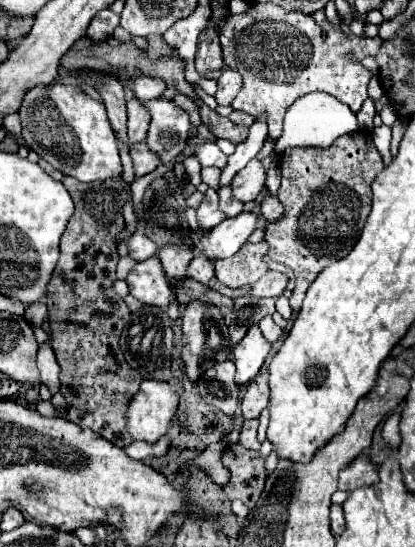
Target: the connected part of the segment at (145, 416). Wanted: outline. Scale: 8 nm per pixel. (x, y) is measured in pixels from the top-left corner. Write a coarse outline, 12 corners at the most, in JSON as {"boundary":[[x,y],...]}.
{"boundary":[[144,380],[128,404],[132,440],[158,442],[176,414],[174,382]]}

